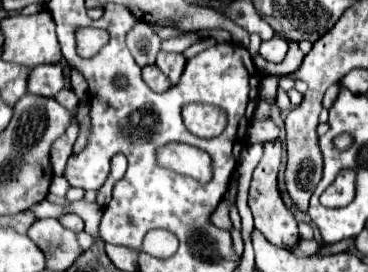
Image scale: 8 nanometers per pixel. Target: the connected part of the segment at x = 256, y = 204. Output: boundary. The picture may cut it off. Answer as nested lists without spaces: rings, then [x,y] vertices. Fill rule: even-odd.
[[[279,140],[263,144],[263,158],[257,164],[257,168],[253,170],[253,180],[251,180],[251,188],[249,188],[249,208],[255,218],[255,228],[261,230],[261,234],[267,240],[279,248],[293,252],[293,248],[299,244],[299,234],[297,234],[295,214],[285,206],[279,186],[277,186],[277,172],[281,166],[281,154],[283,154],[283,148],[281,148]]]

